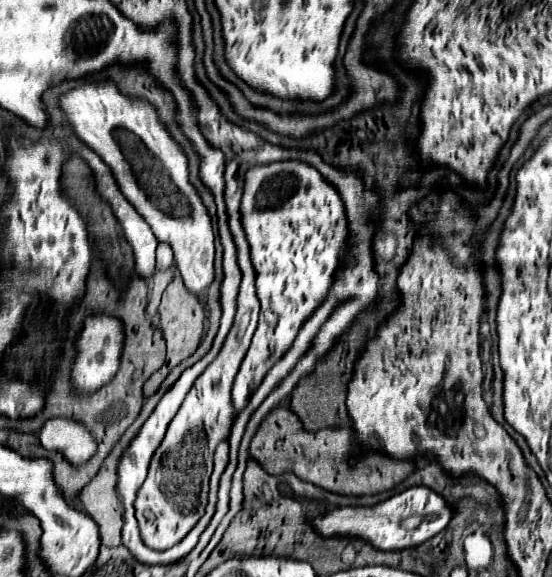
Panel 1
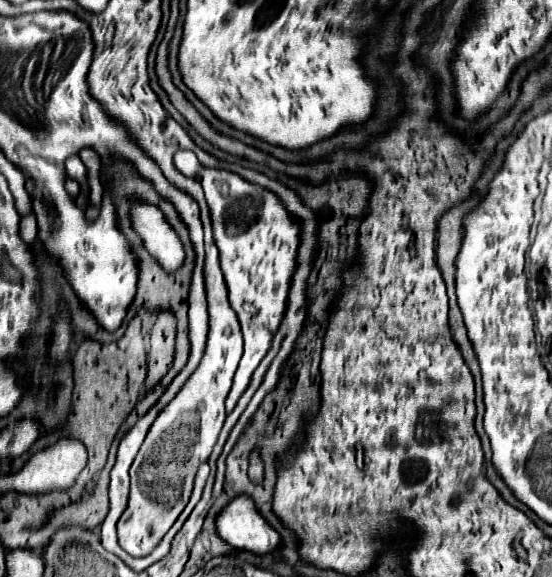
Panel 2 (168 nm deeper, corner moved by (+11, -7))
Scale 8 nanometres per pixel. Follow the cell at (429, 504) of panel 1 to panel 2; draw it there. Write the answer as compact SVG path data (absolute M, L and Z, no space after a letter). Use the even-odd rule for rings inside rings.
M247 494L231 498L215 520L215 530L235 550L247 550L257 556L279 548L281 536L263 520Z

